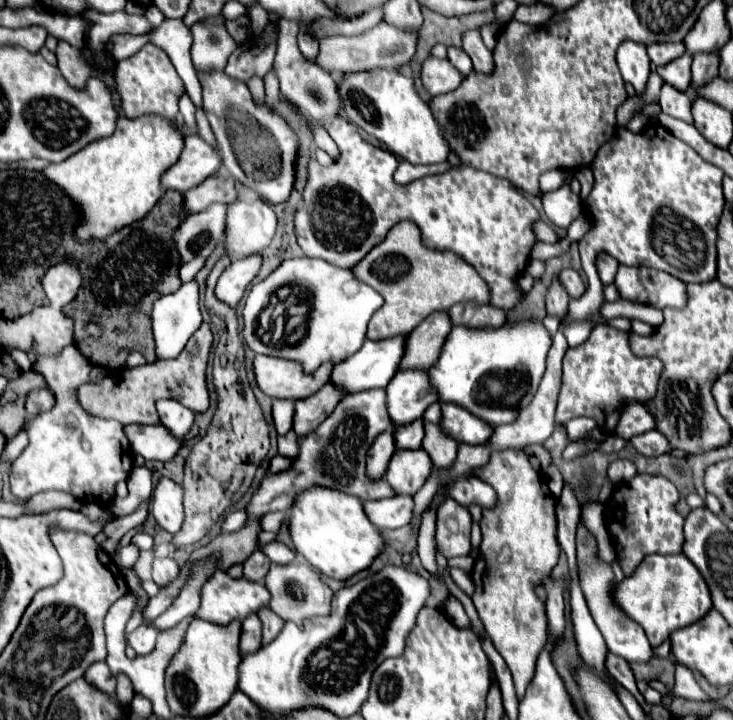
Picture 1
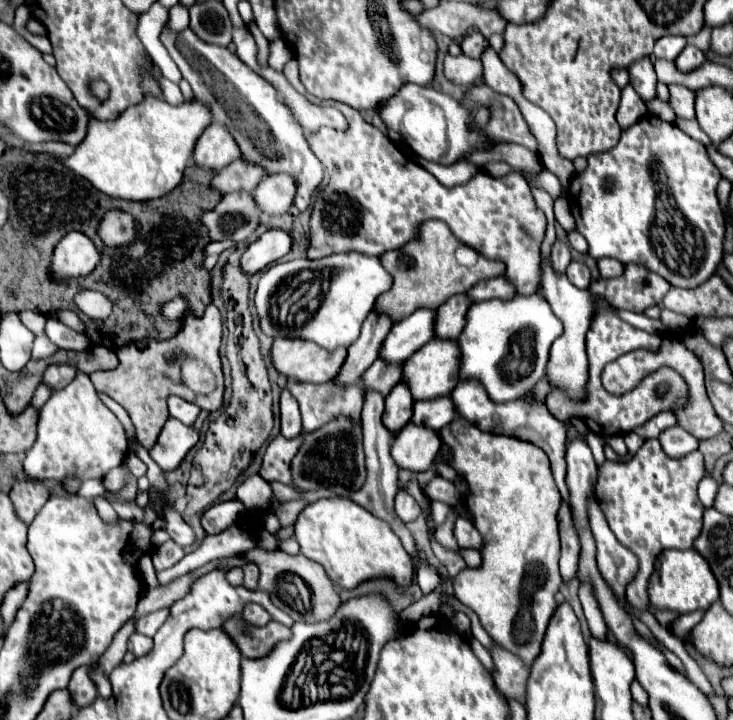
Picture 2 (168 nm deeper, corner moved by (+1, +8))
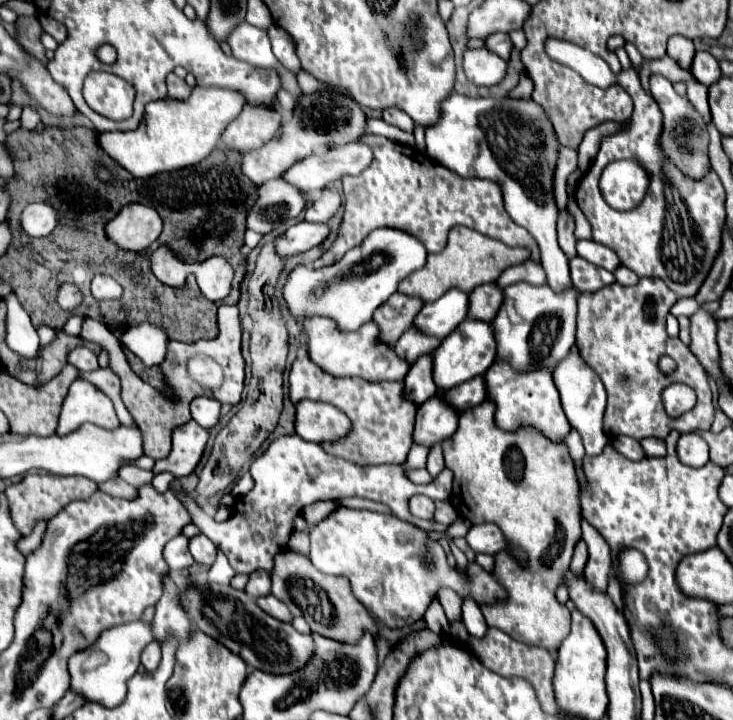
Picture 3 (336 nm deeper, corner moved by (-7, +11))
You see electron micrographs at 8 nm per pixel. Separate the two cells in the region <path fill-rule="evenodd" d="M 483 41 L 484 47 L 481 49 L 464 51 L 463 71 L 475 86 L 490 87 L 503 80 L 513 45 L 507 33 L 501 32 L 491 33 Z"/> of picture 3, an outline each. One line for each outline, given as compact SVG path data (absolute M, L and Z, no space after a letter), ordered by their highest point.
M491 33L491 36L483 39L484 47L495 52L500 58L504 58L504 61L509 61L511 57L512 43L511 38L508 38L507 33Z
M482 47L466 49L463 53L463 68L467 79L477 87L490 87L500 84L505 72L507 62L498 57L495 52Z

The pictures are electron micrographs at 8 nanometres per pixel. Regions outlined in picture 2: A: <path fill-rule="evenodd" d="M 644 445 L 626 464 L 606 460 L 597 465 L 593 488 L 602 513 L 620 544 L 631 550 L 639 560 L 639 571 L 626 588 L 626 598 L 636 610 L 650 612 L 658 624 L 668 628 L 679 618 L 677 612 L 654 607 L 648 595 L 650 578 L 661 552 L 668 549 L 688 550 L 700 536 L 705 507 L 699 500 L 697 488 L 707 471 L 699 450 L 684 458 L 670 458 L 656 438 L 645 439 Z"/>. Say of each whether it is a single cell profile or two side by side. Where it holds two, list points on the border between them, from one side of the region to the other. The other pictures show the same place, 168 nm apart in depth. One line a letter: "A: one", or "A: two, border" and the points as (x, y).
A: one

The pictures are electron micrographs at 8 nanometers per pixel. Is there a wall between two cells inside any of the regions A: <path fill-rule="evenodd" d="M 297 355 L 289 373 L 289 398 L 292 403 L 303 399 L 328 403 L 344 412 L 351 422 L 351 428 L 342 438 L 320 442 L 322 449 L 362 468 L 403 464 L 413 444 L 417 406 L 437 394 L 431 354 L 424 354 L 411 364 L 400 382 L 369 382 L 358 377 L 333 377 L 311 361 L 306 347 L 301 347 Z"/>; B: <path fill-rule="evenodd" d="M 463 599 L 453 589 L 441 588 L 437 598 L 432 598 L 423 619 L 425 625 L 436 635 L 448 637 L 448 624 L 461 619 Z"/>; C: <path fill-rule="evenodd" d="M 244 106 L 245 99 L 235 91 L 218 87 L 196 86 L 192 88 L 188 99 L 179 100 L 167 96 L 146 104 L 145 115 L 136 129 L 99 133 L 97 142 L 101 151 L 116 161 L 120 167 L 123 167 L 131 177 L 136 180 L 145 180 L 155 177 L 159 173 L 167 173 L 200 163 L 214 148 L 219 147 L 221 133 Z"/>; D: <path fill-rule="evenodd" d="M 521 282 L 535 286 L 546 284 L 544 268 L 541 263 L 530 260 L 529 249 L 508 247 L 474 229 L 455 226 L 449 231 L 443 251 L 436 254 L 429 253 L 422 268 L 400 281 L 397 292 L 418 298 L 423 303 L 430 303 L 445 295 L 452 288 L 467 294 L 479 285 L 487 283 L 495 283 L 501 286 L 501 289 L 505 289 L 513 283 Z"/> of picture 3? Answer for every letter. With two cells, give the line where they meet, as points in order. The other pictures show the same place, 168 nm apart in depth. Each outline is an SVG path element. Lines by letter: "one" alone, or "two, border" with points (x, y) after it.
A: two, border (403, 381), (401, 395), (416, 406)
B: two, border (437, 598), (443, 611), (448, 623)
C: one
D: two, border (529, 258), (518, 264), (508, 266), (495, 279), (495, 282)

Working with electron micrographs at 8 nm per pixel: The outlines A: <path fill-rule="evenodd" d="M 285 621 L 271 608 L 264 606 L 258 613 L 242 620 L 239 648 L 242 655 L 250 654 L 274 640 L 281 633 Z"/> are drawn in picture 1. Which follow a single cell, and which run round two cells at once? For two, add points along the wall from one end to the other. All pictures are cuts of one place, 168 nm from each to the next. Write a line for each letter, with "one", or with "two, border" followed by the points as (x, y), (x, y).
A: two, border (257, 614), (261, 623), (262, 644)

